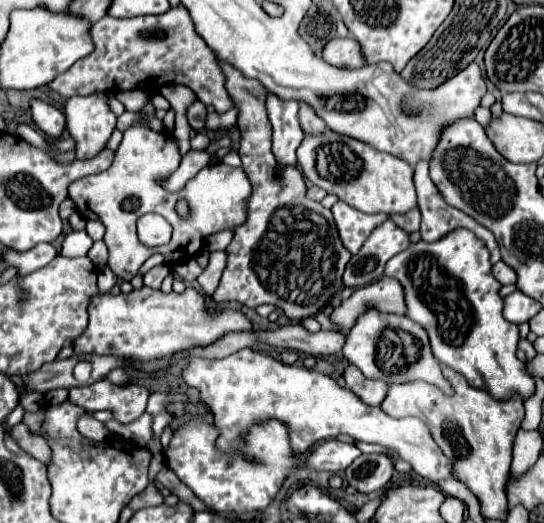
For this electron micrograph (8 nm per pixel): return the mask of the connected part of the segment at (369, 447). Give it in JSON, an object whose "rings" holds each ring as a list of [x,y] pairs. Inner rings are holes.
{"rings":[[[356,440],[354,442],[360,450],[362,450],[362,454],[370,454],[370,452],[382,452],[382,454],[388,454],[388,456],[392,456],[394,460],[398,458],[392,450],[388,450],[388,448],[384,448],[384,446],[378,446],[378,444],[366,444],[366,442],[360,442],[360,440]]]}

